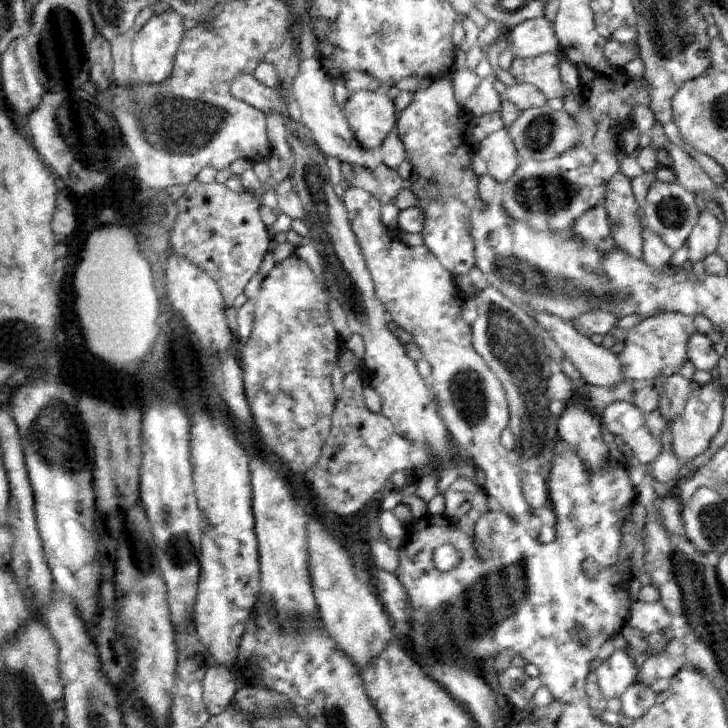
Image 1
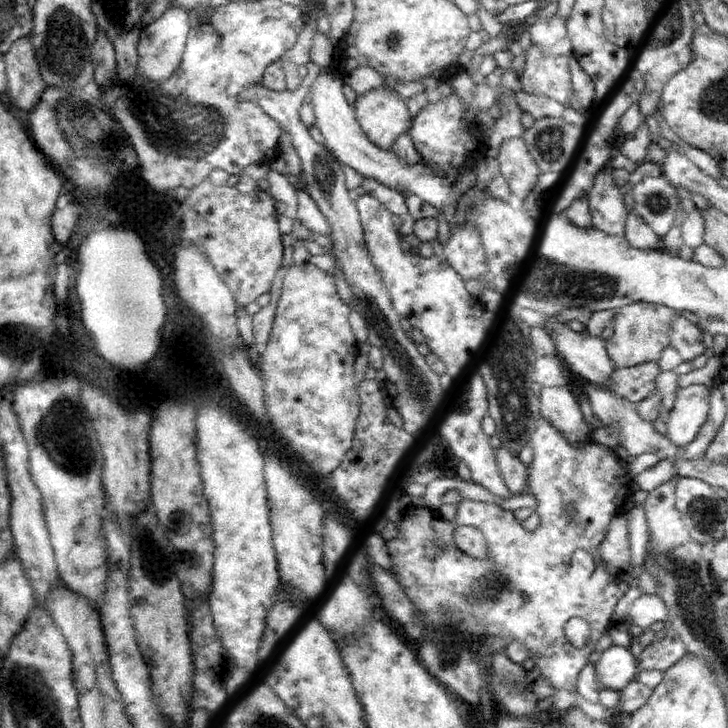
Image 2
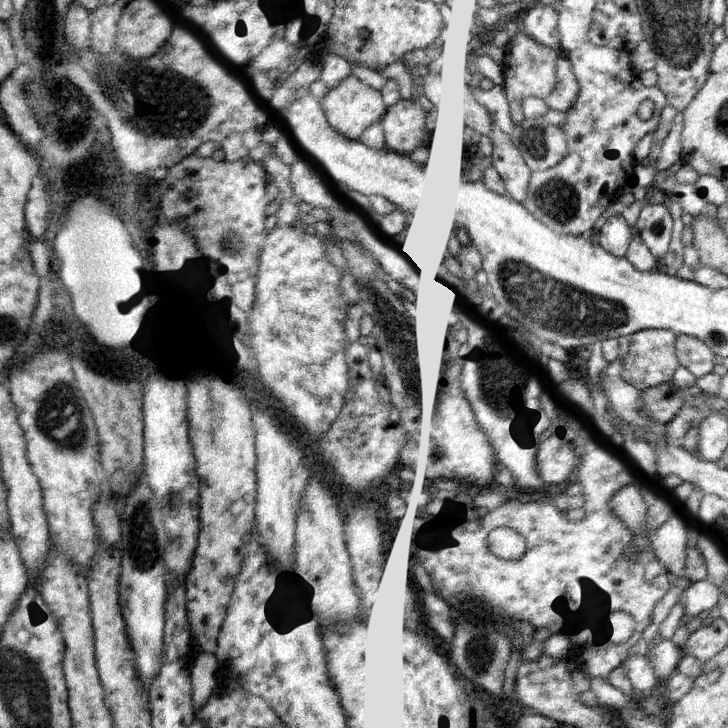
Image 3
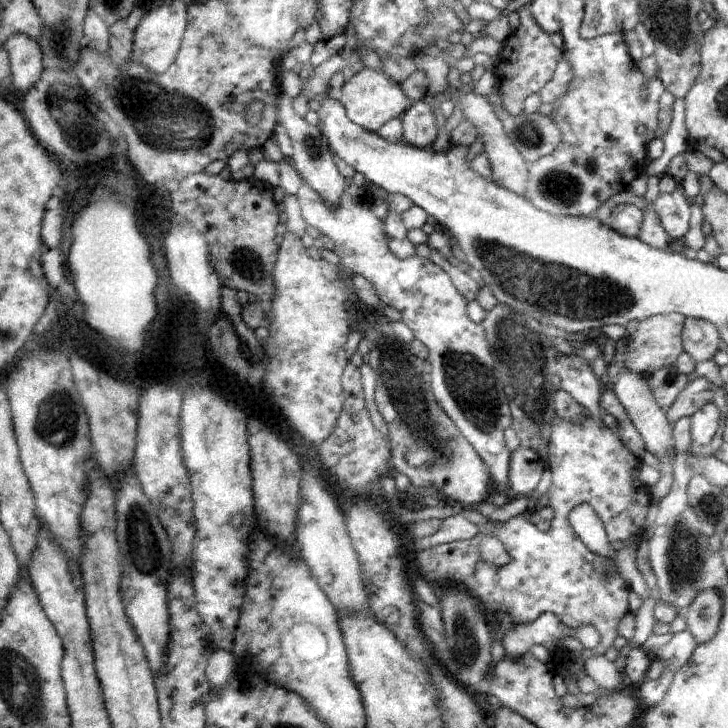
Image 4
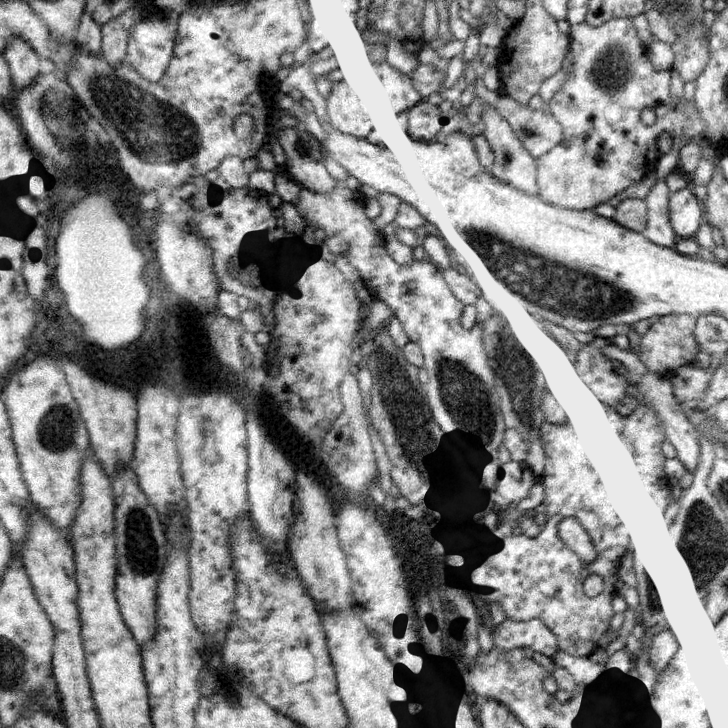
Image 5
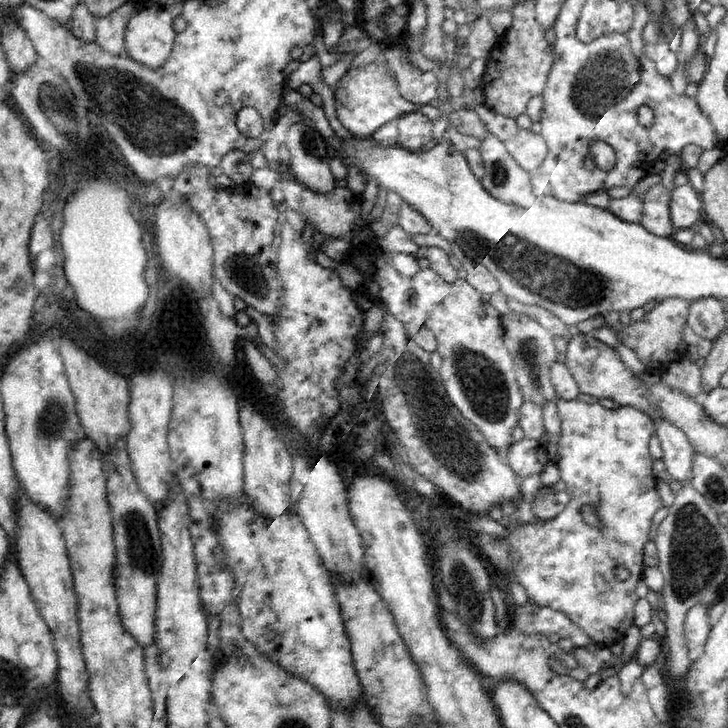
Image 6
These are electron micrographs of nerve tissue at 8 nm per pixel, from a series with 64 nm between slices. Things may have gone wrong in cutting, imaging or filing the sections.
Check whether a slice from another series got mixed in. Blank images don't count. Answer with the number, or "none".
none

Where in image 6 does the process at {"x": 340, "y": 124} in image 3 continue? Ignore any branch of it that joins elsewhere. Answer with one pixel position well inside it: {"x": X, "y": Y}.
{"x": 368, "y": 97}

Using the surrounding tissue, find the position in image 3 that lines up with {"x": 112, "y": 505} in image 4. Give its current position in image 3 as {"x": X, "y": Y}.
{"x": 119, "y": 497}

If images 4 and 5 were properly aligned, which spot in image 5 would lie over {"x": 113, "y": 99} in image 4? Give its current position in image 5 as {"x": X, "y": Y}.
{"x": 108, "y": 111}

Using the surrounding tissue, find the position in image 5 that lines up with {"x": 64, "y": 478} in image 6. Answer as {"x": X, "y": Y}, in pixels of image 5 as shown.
{"x": 70, "y": 479}

